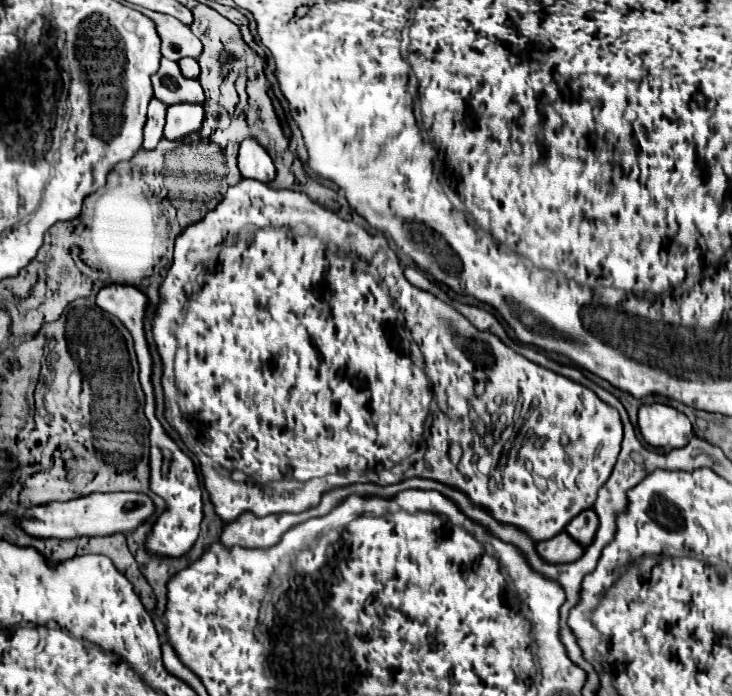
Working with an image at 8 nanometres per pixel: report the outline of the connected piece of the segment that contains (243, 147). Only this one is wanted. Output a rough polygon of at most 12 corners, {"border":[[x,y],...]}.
{"border":[[252,138],[240,144],[242,178],[272,182],[276,168]]}

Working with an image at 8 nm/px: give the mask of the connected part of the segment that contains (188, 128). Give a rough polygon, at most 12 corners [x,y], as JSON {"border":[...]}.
{"border":[[200,104],[168,108],[164,138],[178,140],[202,128]]}

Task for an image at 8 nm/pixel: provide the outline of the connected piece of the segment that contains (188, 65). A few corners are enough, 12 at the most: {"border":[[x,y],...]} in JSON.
{"border":[[182,58],[178,62],[186,78],[198,78],[200,66],[194,58]]}

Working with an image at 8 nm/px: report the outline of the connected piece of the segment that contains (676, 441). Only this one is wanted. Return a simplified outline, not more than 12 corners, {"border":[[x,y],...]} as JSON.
{"border":[[666,404],[642,406],[638,426],[654,448],[682,448],[690,420]]}

